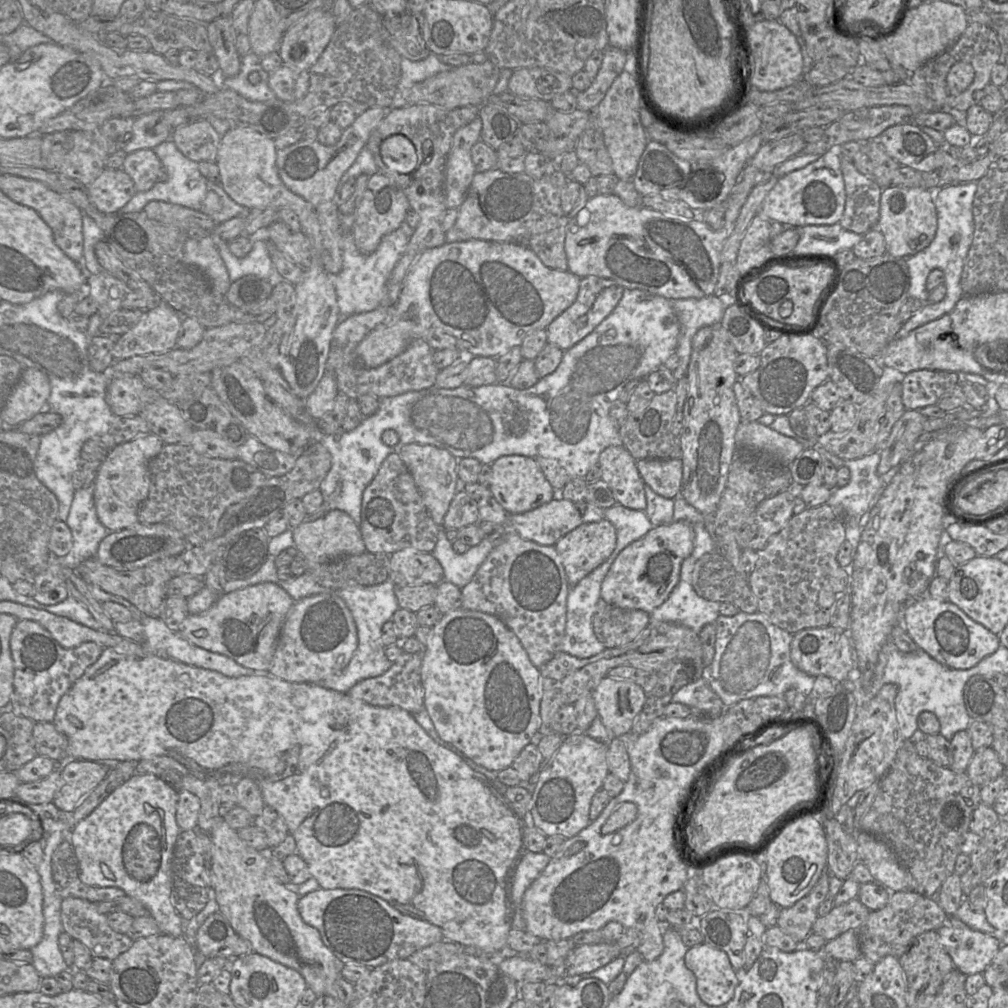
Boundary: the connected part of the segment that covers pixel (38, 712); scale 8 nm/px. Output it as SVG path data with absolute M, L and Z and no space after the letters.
M18 620L11 633L10 649L14 662L10 709L15 714L35 722L48 723L53 722L62 696L103 652L103 648L93 642L85 642L74 648L64 648L47 629L30 620Z

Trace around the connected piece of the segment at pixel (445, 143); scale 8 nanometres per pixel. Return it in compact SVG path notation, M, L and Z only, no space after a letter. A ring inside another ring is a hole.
M416 104L400 108L389 108L383 120L371 133L366 147L372 153L379 171L400 186L409 201L410 210L414 210L420 217L419 224L414 229L406 250L389 276L384 304L380 307L388 309L397 303L407 273L424 251L440 247L446 243L445 233L441 229L441 222L447 209L444 189L447 157L452 147L455 132L476 119L479 109L480 106L445 109L432 104ZM397 134L409 138L416 148L418 164L416 169L410 174L400 174L389 169L381 156L383 142Z

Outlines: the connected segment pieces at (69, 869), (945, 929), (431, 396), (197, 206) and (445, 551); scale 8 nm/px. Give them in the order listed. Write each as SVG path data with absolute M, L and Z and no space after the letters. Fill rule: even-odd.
M69 839L63 840L55 849L51 864L55 890L62 899L76 897L99 903L126 895L118 887L98 887L84 884L79 878L78 860Z
M949 917L937 933L955 968L965 975L983 973L1002 946L996 937L974 930L956 917Z
M625 289L622 298L620 299L615 309L590 334L588 334L570 349L564 351L562 360L553 373L543 378L539 378L537 383L530 388L519 390L509 386L508 384L499 383L479 387L472 387L464 384L454 389L444 389L432 386L430 388L423 389L420 391L406 392L398 396L378 398L379 407L377 411L371 416L364 417L361 423L354 430L343 432L337 435L321 435L318 442L324 445L330 452L331 468L327 473L326 477L321 482L318 489L323 496L322 505L315 513L307 515L304 521L314 521L332 510L341 510L347 513L355 521L355 523L359 525L361 522L361 501L363 491L373 480L382 462L389 454L397 453L399 448L406 444L412 443L432 445L437 448L448 451L458 460L462 458L473 458L486 466L491 465L494 461L496 461L502 456L509 455L522 455L533 458L537 456L552 458L556 459L560 463L560 465L566 470L570 478L584 479L584 477L591 469L598 466L599 456L605 448L609 446L622 446L622 439L619 434L619 425L611 418L610 409L612 408L614 403L620 398L622 392L624 391L628 383L635 379L644 379L647 375L649 375L649 373L663 367L663 364L667 360L667 358L671 354L675 353L679 336L680 325L676 314L671 306L670 300L642 290ZM386 430L393 430L398 434L399 441L396 446L391 447L382 442L381 435Z
M171 139L157 145L153 148L153 151L156 153L163 165L163 169L167 174L167 180L164 182L157 182L148 191L136 192L131 200L118 212L142 212L144 207L150 201L163 201L202 212L210 216L216 224L220 224L237 217L240 213L247 213L247 211L250 210L236 203L220 184L214 184L206 179L199 171L198 162L185 157Z
M440 529L438 540L432 555L439 561L444 570L444 580L460 589L466 586L501 539L482 540L462 554L456 553L452 542L446 537L446 530Z

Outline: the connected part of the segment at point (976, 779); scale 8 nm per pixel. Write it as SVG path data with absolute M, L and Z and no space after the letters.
M987 747L975 751L965 774L974 785L982 787L1003 775L1004 770L996 752L992 747Z

